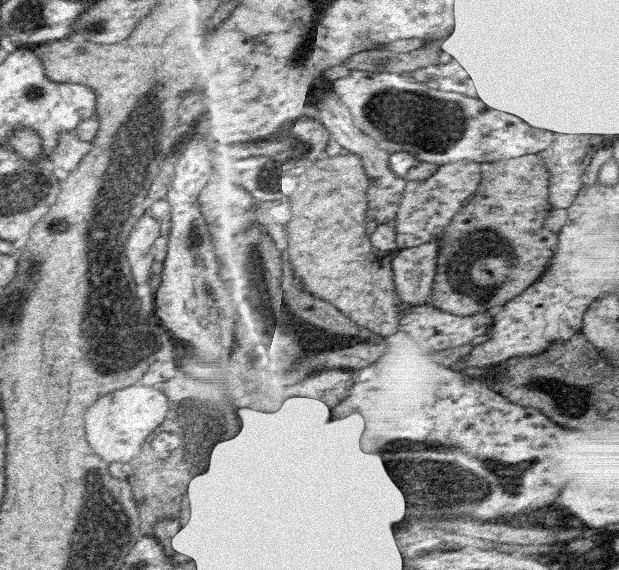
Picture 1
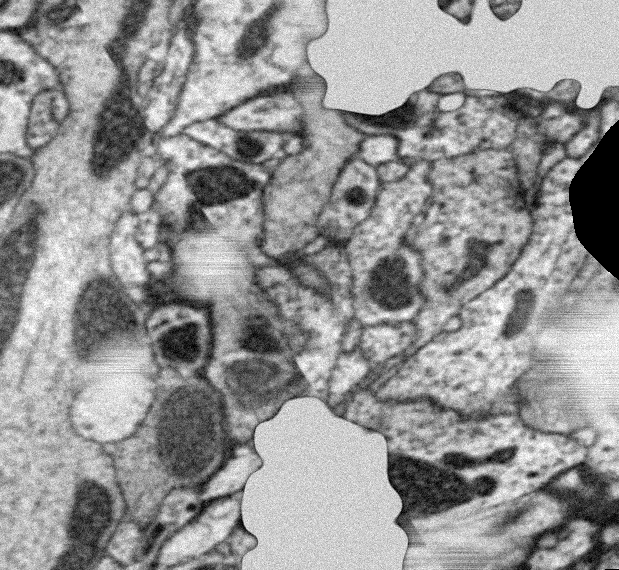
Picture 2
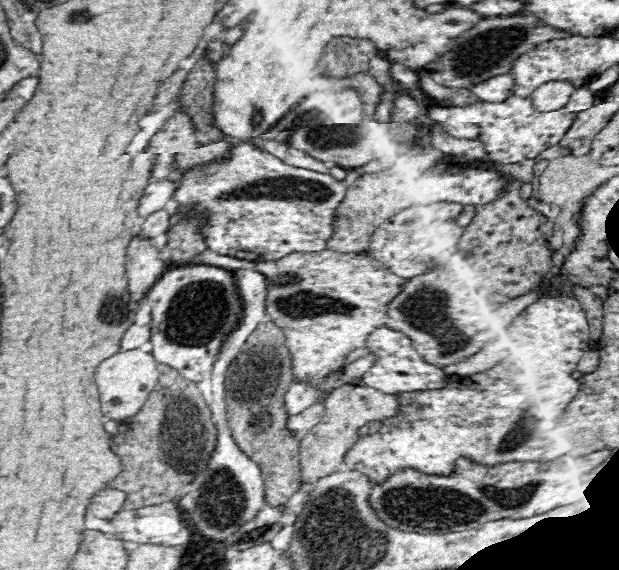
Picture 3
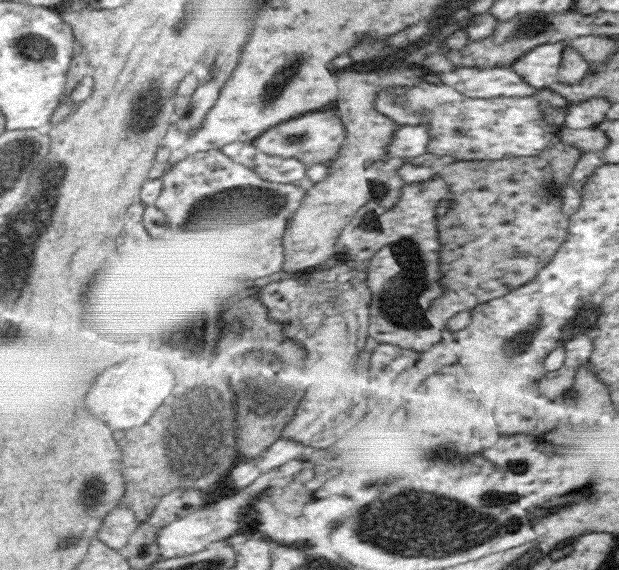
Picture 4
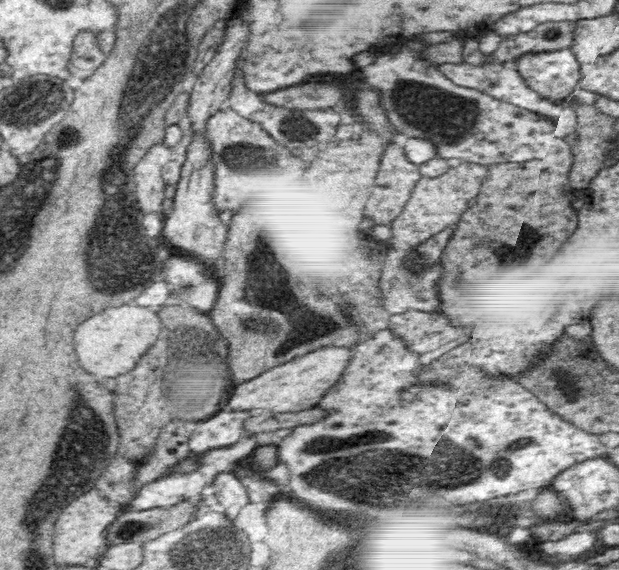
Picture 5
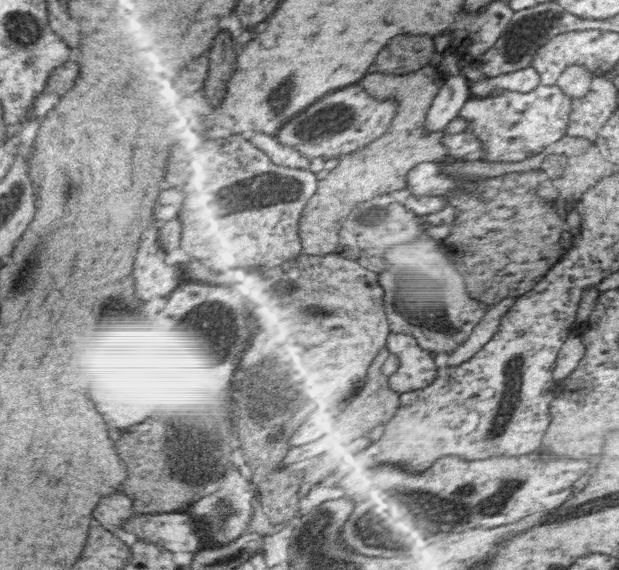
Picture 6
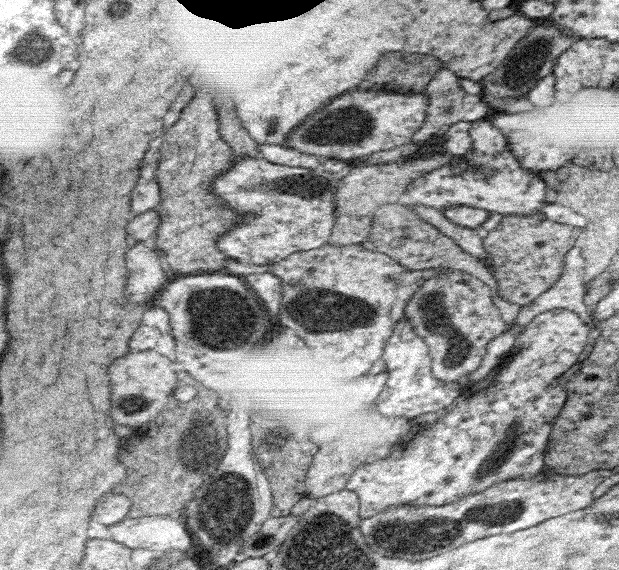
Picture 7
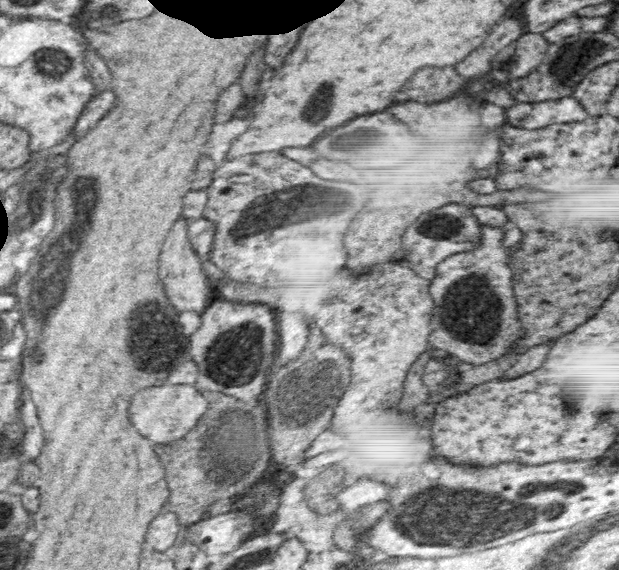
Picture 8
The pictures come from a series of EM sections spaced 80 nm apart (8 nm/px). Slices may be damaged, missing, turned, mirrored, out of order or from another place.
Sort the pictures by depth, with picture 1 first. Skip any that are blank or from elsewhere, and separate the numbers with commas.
1, 5, 2, 4, 8, 6, 3, 7

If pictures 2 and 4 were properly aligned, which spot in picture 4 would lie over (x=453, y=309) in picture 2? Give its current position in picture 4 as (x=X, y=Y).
(x=458, y=304)

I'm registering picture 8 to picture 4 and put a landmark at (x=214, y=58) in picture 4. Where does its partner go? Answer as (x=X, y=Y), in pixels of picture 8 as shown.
(x=255, y=65)

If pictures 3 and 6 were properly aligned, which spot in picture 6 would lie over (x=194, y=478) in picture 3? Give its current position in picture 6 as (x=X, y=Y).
(x=201, y=493)

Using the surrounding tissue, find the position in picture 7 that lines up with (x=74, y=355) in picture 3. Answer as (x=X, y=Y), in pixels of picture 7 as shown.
(x=81, y=349)

